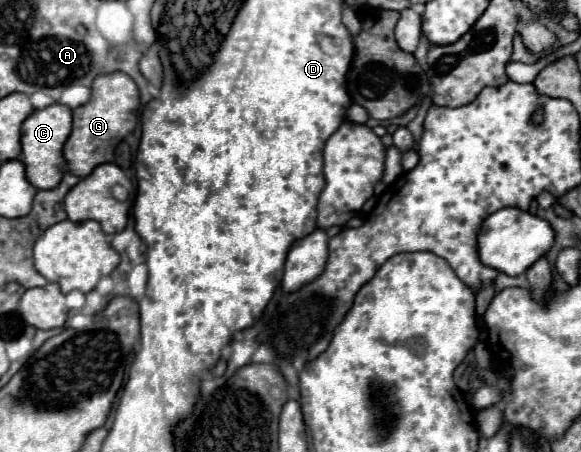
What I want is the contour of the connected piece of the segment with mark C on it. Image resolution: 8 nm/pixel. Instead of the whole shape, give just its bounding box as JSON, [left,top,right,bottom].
[21,104,71,190]

